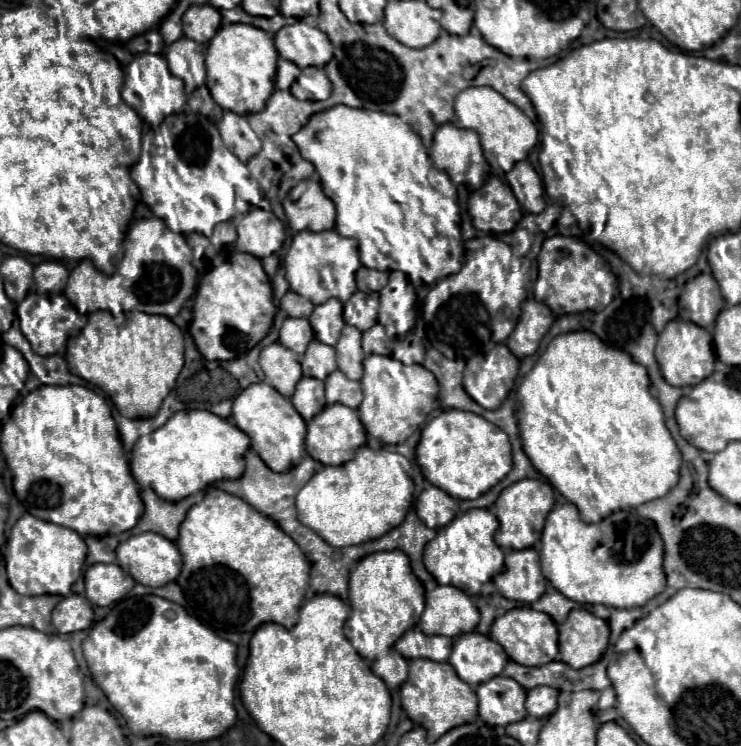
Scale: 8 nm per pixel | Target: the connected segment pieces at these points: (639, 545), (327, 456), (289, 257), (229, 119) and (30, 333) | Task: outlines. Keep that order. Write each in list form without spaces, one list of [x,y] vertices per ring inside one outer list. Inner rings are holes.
[[[572,502],[556,506],[548,514],[548,522],[542,532],[540,548],[540,566],[542,574],[550,584],[564,594],[566,598],[580,604],[604,604],[620,610],[630,610],[644,606],[654,596],[666,590],[666,574],[662,568],[664,562],[664,542],[654,528],[654,522],[636,514],[634,508],[624,508],[612,512],[598,524],[586,524],[578,516],[578,508]]]
[[[330,404],[308,422],[306,450],[314,460],[318,460],[326,466],[340,466],[344,462],[348,462],[348,458],[352,458],[354,450],[364,444],[366,444],[366,430],[358,418],[358,412],[344,404]]]
[[[336,230],[298,232],[284,258],[284,270],[290,288],[296,294],[308,298],[312,304],[326,302],[328,298],[338,298],[340,302],[346,302],[356,292],[354,276],[358,266],[358,242],[354,238],[340,236]]]
[[[224,112],[222,120],[218,122],[218,130],[220,130],[220,136],[222,136],[224,144],[228,146],[228,150],[232,154],[236,154],[238,160],[242,160],[242,162],[250,160],[262,148],[260,138],[250,128],[246,118],[240,114]]]
[[[30,292],[18,304],[16,314],[18,314],[18,320],[20,320],[22,334],[30,342],[32,350],[40,356],[64,354],[68,338],[76,336],[87,322],[87,316],[80,314],[63,294],[36,294],[36,292]]]

